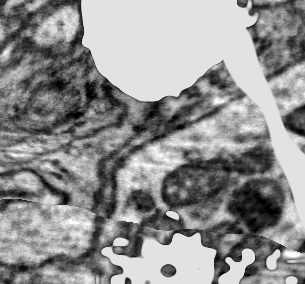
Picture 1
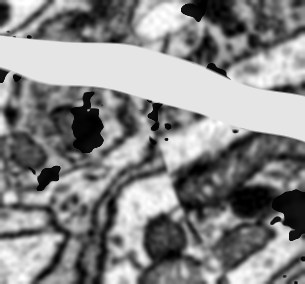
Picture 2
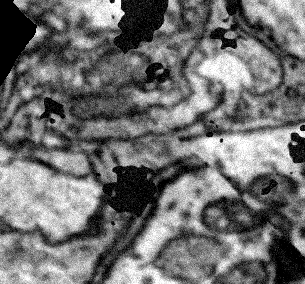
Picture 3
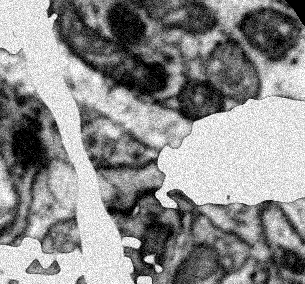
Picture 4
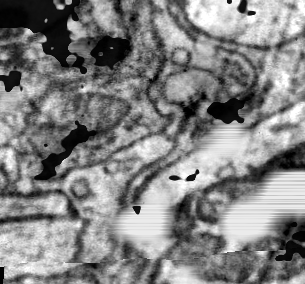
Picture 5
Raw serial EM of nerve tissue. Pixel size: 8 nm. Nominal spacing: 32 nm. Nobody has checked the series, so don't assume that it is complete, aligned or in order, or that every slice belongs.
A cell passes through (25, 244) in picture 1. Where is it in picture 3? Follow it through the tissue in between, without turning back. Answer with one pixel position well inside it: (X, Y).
(25, 195)

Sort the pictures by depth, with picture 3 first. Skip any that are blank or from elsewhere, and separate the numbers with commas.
3, 1, 5, 2, 4

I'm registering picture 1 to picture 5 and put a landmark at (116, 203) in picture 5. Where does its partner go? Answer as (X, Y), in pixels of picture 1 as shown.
(87, 180)

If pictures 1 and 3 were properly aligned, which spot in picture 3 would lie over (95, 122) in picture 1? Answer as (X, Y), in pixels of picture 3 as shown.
(154, 95)

